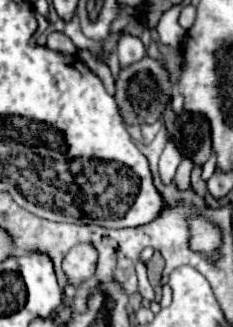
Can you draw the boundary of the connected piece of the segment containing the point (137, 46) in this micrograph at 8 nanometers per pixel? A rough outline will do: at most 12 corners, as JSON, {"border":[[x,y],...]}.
{"border":[[122,33],[118,57],[122,67],[142,59],[140,37]]}

